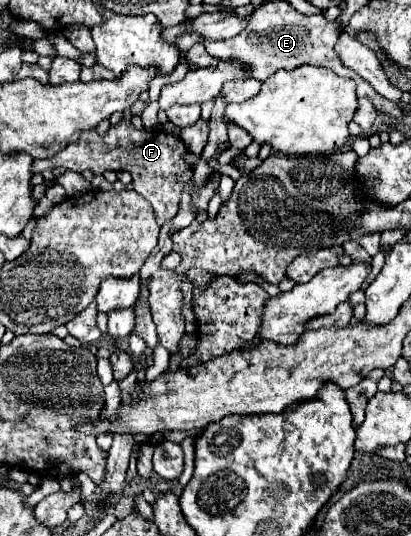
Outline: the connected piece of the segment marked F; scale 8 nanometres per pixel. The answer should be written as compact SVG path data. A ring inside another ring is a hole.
M122 119L117 125L110 127L105 136L99 136L96 130L85 131L81 134L81 142L65 146L57 156L47 160L35 160L33 172L41 174L45 168L63 166L65 170L91 170L93 174L103 174L107 170L121 170L127 166L127 172L133 176L133 190L151 202L157 216L157 224L165 226L169 220L177 216L183 188L191 184L195 174L195 166L191 168L191 164L185 162L185 154L189 152L179 136L175 138L169 132L145 128L139 132L129 120Z

